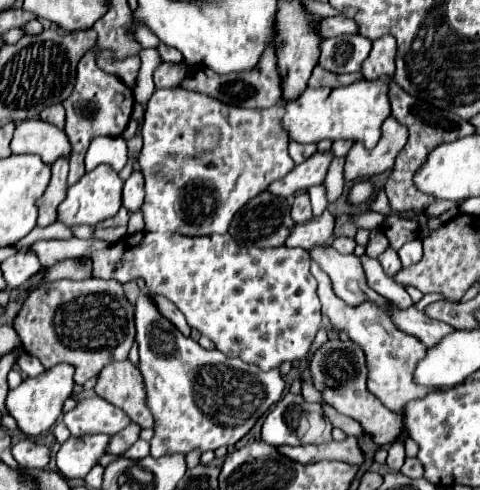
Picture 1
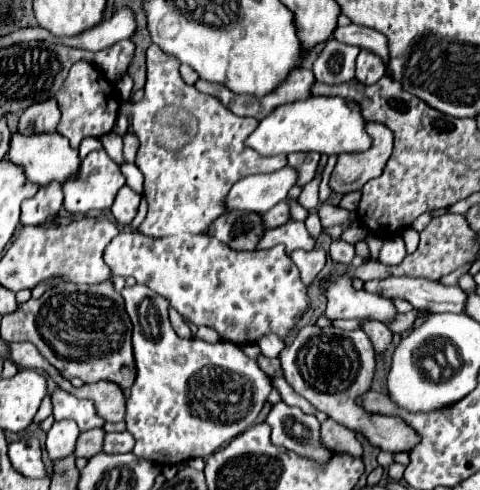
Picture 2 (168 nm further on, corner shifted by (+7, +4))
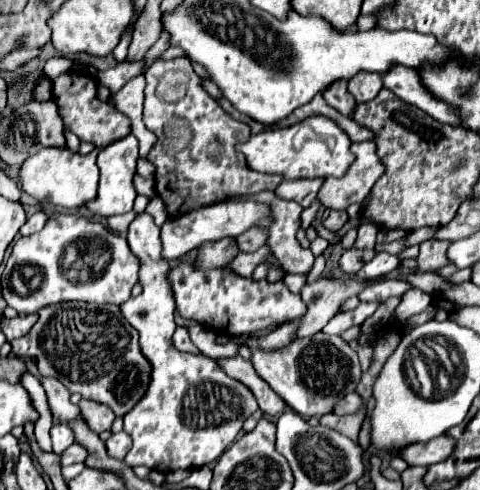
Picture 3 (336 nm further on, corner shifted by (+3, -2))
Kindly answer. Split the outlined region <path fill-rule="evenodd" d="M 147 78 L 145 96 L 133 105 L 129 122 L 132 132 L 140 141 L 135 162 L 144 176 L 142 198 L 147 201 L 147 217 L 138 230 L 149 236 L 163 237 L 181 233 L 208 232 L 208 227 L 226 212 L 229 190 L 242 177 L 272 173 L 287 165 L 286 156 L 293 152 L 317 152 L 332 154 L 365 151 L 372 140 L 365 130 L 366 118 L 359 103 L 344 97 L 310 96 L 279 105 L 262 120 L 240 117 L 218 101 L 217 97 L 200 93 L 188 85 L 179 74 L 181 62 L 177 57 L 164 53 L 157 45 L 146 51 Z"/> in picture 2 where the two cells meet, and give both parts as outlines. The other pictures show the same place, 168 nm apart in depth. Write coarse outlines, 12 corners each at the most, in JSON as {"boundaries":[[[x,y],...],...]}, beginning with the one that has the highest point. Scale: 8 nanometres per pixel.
{"boundaries":[[[146,51],[140,141],[147,217],[163,237],[208,232],[242,177],[285,155],[246,145],[240,117]],[[359,103],[279,105],[246,145],[262,156],[365,151]]]}

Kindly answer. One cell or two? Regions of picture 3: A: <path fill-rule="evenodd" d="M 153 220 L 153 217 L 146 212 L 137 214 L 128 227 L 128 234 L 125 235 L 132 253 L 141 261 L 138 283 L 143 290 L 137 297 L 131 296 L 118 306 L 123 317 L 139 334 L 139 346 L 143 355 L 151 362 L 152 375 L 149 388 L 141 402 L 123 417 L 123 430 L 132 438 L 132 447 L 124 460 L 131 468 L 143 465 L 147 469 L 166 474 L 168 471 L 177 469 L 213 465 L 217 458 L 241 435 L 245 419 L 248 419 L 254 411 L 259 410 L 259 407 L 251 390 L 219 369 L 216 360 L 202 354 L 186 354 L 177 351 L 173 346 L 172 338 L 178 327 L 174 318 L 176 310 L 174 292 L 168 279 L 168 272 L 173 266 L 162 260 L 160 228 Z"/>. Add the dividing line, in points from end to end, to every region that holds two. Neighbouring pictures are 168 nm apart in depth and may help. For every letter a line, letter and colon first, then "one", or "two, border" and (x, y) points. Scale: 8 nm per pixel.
A: one

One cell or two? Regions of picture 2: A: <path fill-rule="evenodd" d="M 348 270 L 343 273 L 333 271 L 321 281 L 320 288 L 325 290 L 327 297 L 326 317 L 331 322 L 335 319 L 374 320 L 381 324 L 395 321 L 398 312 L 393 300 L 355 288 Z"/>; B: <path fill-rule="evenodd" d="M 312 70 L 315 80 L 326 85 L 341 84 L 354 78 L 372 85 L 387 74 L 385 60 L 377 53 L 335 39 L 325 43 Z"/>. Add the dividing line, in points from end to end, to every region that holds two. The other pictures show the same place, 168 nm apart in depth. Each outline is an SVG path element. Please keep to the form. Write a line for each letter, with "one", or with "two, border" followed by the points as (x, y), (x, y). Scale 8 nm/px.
A: one
B: two, border (362, 50), (358, 53), (355, 60), (356, 77)

